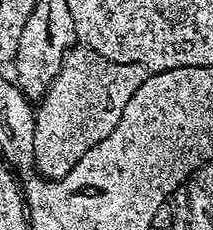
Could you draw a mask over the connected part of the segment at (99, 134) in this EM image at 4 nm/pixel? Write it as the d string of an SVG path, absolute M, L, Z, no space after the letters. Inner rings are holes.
M65 67L42 94L43 102L33 115L36 148L35 169L43 179L69 175L73 167L94 145L99 145L117 127L125 103L135 94L136 86L127 81L102 81L83 69Z

